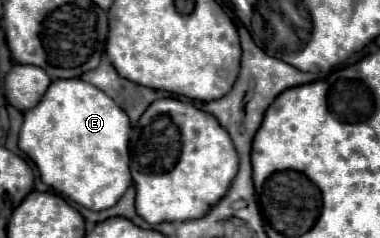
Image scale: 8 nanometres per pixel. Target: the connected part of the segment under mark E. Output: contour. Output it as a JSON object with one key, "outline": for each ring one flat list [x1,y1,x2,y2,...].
{"outline":[[72,78,72,80,54,80,48,86,44,98,32,110,24,112,24,124,20,128,18,146,38,166,44,184,48,184,58,194,70,198,72,202,88,210,106,210,120,200,120,196,132,182,128,168,130,162,128,140,130,140,130,120,124,114,124,110,90,82]]}

